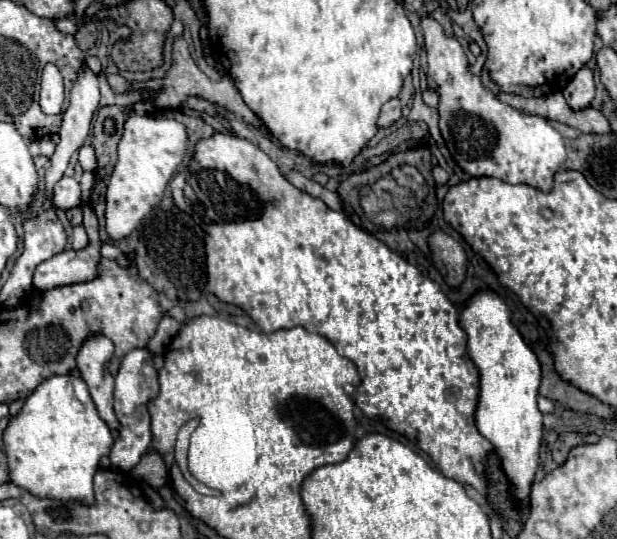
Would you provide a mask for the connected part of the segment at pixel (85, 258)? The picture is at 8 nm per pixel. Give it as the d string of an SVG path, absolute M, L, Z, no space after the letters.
M87 205L83 207L83 225L89 235L87 247L81 251L61 251L51 259L43 261L33 275L33 287L39 291L49 291L51 287L85 283L99 275L101 263L101 241L97 233L97 225L91 225L91 219L97 219L95 211Z

